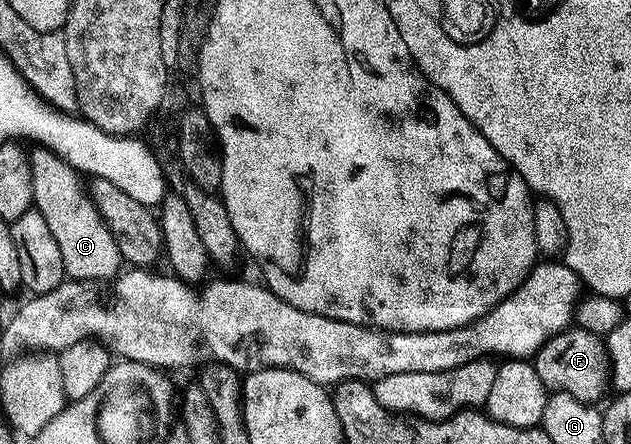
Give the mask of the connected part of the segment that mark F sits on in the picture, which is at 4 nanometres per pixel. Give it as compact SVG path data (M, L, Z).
M579 328L561 330L534 355L534 365L538 380L549 390L557 394L569 394L574 400L593 404L610 390L610 365L605 339Z

